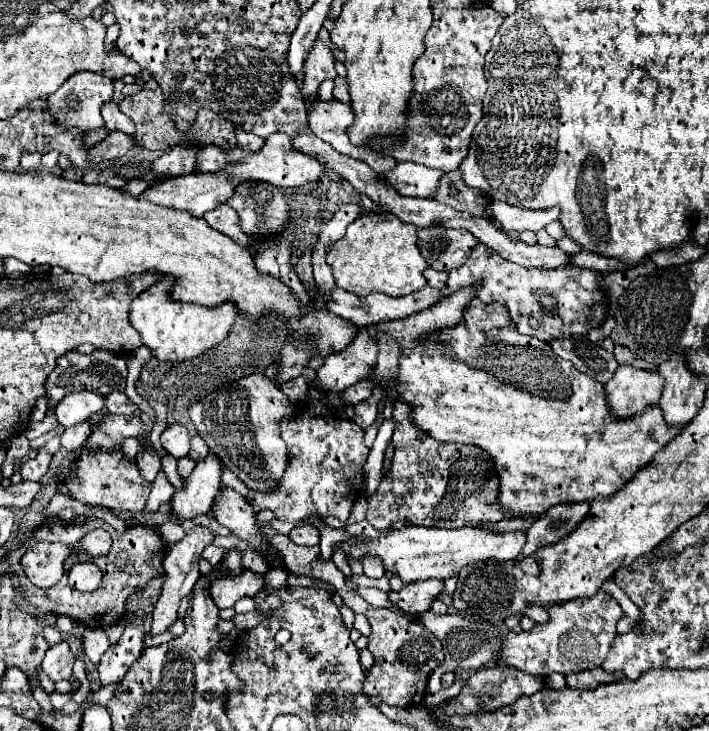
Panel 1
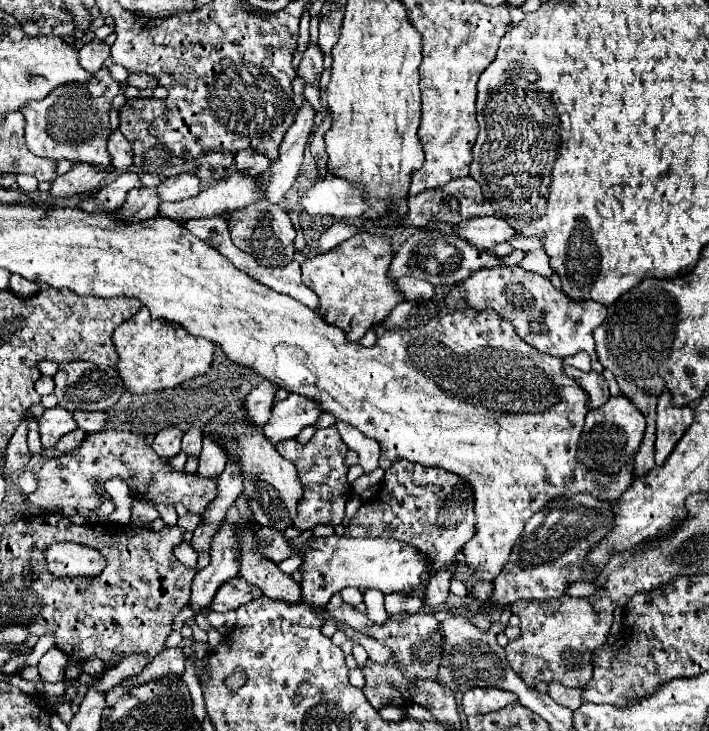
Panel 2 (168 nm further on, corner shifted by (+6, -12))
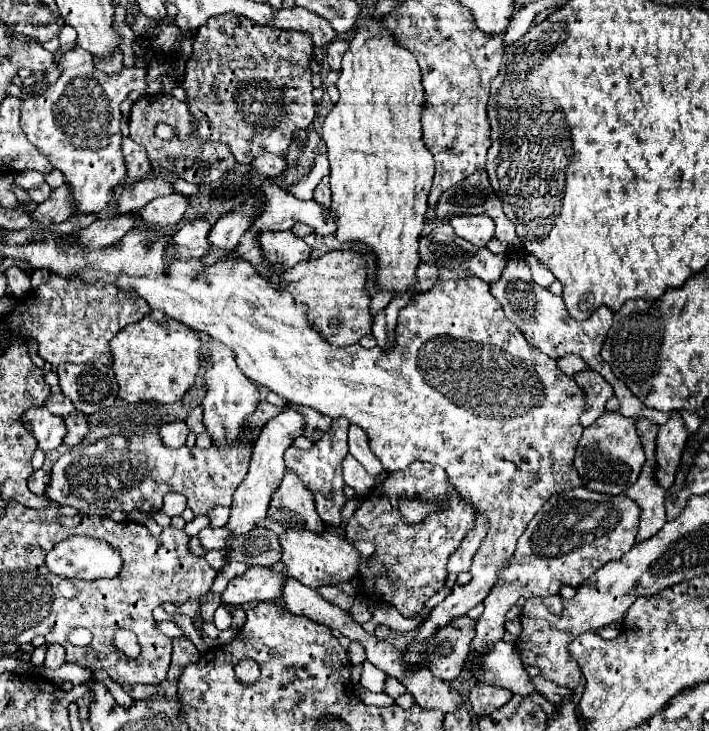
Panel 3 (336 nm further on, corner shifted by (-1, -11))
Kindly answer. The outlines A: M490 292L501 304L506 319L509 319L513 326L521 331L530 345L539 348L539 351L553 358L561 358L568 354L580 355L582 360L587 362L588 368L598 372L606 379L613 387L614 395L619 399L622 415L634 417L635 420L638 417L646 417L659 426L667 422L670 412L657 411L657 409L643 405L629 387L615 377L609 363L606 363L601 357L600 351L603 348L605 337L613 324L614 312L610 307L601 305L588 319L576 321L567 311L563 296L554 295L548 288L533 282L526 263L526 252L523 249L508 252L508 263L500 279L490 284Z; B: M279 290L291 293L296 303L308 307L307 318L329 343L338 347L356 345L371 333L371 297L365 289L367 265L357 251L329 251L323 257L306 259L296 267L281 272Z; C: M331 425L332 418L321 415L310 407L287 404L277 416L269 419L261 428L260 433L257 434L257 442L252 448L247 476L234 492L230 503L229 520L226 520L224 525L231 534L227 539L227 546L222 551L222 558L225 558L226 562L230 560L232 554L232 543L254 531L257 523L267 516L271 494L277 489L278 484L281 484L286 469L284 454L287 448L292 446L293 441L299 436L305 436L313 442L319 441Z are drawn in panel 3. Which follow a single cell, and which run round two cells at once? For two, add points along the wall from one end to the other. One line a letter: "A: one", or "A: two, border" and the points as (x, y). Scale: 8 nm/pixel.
A: one
B: one
C: two, border (292, 405), (303, 416), (305, 424), (303, 435)

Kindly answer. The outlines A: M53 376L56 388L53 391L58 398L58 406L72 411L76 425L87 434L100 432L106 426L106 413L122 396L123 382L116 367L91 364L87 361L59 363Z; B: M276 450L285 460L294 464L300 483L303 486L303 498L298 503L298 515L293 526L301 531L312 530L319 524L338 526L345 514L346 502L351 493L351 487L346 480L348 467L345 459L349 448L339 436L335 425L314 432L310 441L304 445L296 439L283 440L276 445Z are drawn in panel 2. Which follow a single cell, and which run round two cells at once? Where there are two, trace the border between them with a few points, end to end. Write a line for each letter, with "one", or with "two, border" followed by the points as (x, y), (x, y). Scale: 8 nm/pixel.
A: two, border (72, 411), (88, 411), (104, 411)
B: one

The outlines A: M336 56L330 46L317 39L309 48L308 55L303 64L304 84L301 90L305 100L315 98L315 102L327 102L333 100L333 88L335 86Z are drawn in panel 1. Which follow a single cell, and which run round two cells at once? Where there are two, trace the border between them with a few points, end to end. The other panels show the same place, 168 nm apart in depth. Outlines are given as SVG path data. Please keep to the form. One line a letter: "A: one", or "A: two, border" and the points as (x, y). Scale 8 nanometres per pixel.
A: two, border (334, 79), (326, 78), (317, 88), (314, 94), (315, 97)

